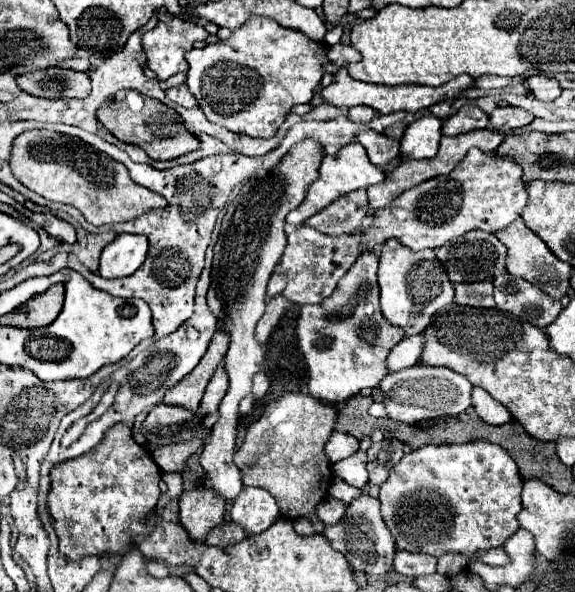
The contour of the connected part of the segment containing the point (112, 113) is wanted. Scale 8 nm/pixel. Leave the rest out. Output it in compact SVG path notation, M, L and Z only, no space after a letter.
M119 91L111 99L103 101L97 109L97 119L119 141L141 147L151 159L175 159L199 147L199 139L185 129L185 123L181 123L175 109L137 91Z

